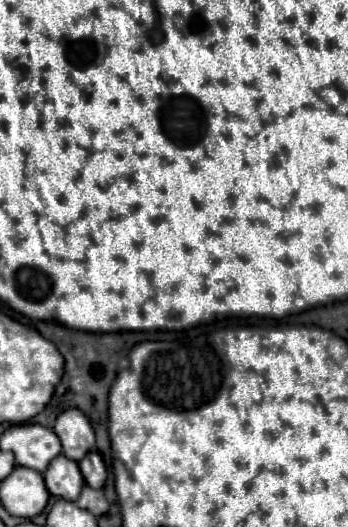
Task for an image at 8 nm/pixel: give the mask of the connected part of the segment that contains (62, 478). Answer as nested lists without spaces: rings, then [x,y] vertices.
[[[64,454],[52,460],[48,470],[44,472],[44,480],[46,480],[46,488],[50,490],[50,494],[60,496],[70,502],[78,500],[80,490],[84,488],[84,478],[78,468],[78,462],[68,460]]]

